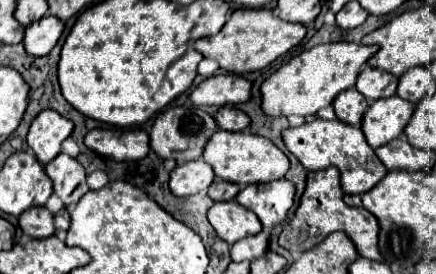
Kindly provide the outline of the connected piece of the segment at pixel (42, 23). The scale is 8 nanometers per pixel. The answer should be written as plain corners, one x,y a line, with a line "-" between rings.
42,16
40,20
32,22
28,28
26,28
26,36
24,36
24,46
26,46
26,52
30,56
48,56
50,50
56,46
58,38
62,36
64,32
64,22
56,16

